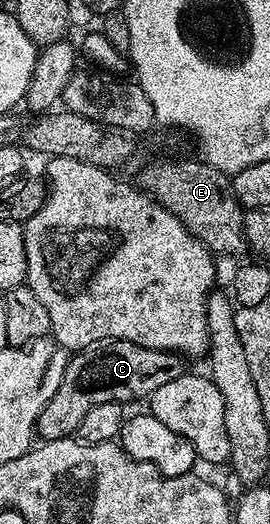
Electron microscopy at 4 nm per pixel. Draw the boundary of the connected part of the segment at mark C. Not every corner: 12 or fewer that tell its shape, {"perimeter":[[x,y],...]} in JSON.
{"perimeter":[[107,339],[71,356],[37,436],[77,434],[96,403],[148,399],[179,354]]}

